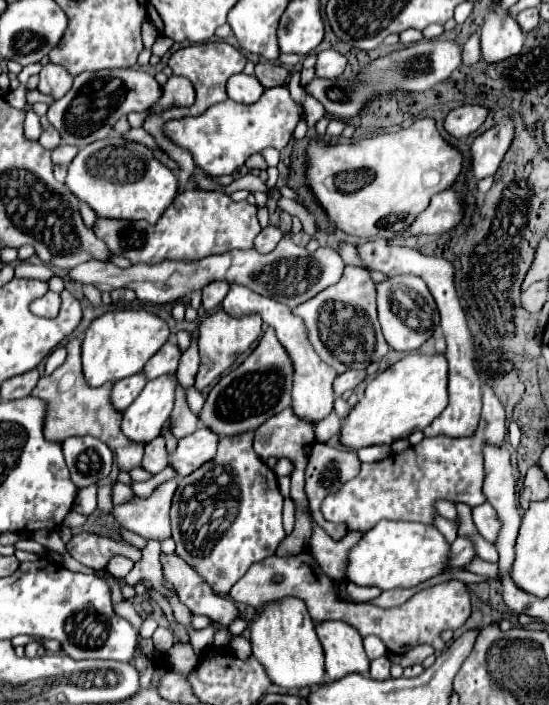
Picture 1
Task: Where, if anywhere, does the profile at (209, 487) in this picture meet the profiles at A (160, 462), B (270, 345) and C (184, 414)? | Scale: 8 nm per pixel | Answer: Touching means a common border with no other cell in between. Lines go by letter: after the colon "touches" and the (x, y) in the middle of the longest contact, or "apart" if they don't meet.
A: apart
B: touches (237, 434)
C: apart

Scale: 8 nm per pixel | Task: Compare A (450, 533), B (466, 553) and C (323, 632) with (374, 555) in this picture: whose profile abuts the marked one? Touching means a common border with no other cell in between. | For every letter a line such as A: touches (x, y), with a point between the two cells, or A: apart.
A: touches (441, 534)
B: touches (447, 556)
C: apart

